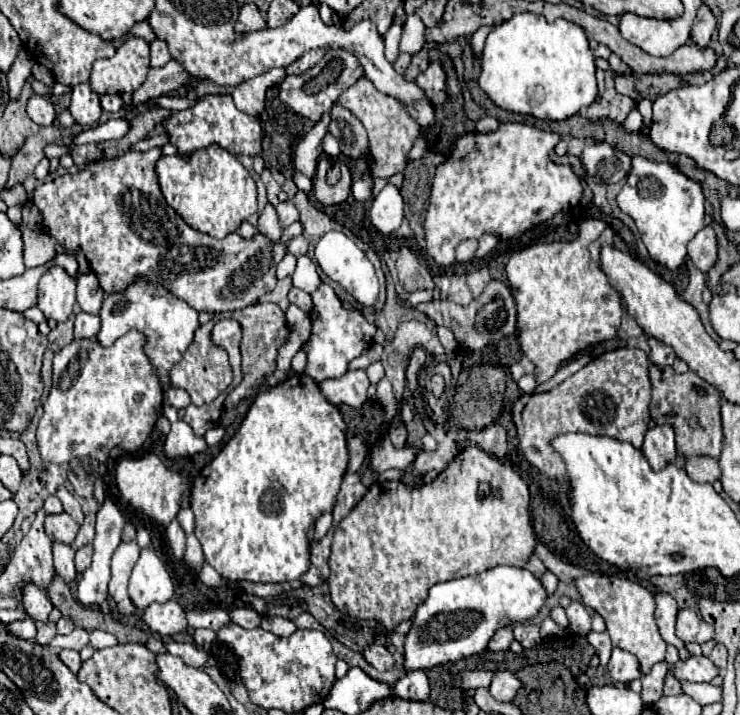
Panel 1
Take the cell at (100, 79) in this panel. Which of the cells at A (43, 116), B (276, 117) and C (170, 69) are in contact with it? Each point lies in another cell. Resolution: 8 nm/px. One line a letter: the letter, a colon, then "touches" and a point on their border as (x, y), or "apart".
A: apart
B: apart
C: touches (143, 81)

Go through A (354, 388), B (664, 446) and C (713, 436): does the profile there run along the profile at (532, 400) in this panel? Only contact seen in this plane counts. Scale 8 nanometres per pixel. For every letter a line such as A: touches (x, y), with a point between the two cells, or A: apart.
A: apart
B: touches (643, 439)
C: touches (651, 392)

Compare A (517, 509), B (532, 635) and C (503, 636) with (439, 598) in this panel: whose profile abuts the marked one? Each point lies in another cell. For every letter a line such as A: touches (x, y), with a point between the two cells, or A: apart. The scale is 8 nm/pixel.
A: touches (463, 577)
B: touches (519, 622)
C: touches (494, 633)

